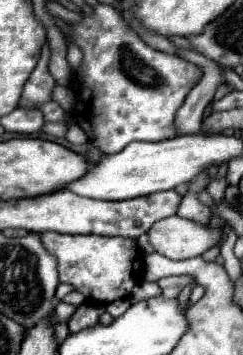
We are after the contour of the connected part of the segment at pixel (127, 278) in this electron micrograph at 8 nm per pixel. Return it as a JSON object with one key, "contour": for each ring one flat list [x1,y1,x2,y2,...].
{"contour":[[43,232,41,240,45,248,57,256,59,282,73,284,75,290,87,294,85,298,97,304,109,304,119,298,129,298,133,286,141,278,141,256,135,248,137,242,131,238,107,238,107,236,73,236,59,232]]}

